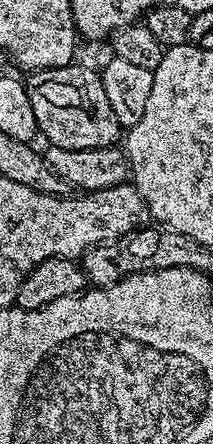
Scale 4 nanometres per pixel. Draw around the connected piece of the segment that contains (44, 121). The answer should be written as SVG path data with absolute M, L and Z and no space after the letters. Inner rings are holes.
M76 66L33 71L24 79L24 88L30 97L30 106L34 109L37 132L41 136L45 135L51 146L62 149L102 149L117 146L122 139L122 128L118 117L114 117L114 108L111 107L110 100L106 98L106 85L101 72Z

